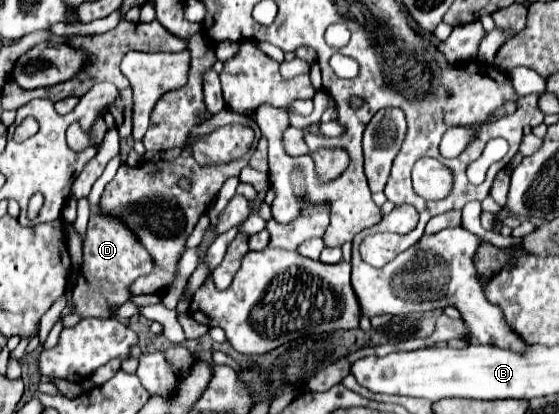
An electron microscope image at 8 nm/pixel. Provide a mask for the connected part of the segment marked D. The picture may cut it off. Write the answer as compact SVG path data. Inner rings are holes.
M97 210L89 216L87 240L83 244L83 262L71 294L73 312L81 318L113 318L115 310L129 300L129 286L137 278L151 274L153 268L153 258L137 240L135 232L121 218Z

